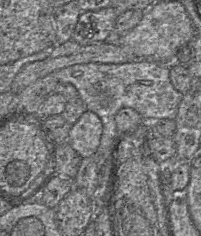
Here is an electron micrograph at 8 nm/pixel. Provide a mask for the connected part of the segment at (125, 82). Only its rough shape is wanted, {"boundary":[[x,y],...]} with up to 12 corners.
{"boundary":[[169,63],[74,64],[71,83],[103,125],[92,156],[99,191],[117,140],[115,115],[175,119],[183,94]]}

